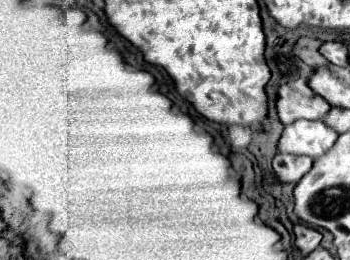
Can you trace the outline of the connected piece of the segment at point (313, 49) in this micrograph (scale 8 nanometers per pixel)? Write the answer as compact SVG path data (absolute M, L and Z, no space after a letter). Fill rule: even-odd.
M299 37L293 45L293 53L303 63L307 63L309 67L315 69L317 65L327 65L325 57L321 57L321 53L319 53L319 45L321 45L321 41L315 37Z

